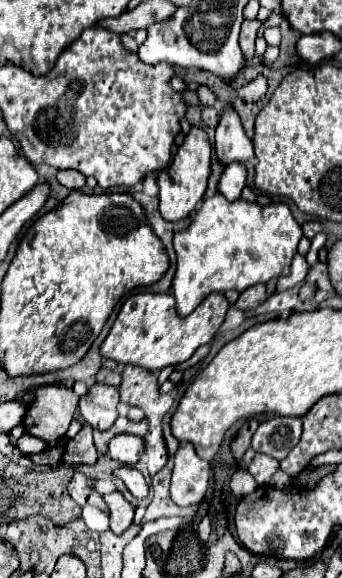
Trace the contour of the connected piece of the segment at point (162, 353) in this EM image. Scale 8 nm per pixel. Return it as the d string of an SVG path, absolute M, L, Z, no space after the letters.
M134 294L122 304L114 326L100 346L100 354L122 364L142 366L150 372L186 362L202 344L214 340L228 306L224 294L210 294L190 316L178 316L172 294Z

